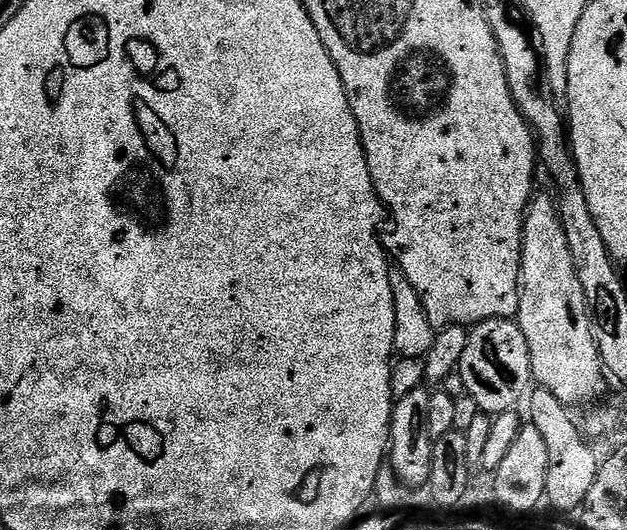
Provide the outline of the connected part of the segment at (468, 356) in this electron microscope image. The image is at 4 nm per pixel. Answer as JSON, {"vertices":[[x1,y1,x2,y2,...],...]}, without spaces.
{"vertices":[[485,318,477,323,470,330,468,348,464,348,457,373,461,374,466,393,476,400,479,411,493,416,515,409,519,405,517,402,527,397,534,377,532,352,517,321,514,318]]}

